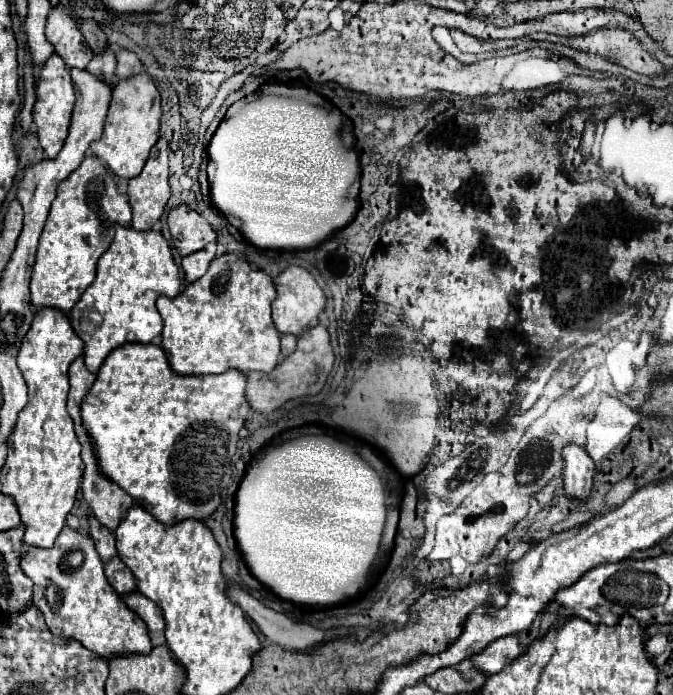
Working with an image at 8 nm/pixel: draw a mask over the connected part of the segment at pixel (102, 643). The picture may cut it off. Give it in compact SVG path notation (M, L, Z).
M64 527L54 547L24 547L20 567L34 581L32 601L42 611L46 625L54 635L76 639L106 661L114 655L144 655L152 651L146 623L122 603L124 599L116 591L112 591L104 575L104 563L100 555L96 555L88 535Z

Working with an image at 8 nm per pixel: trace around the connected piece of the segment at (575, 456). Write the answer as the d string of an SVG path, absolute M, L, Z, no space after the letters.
M568 445L562 451L564 455L564 495L572 501L586 503L594 483L594 461L586 449L578 445Z

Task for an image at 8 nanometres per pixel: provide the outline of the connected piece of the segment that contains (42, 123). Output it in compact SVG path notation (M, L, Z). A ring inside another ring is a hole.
M54 53L46 59L46 63L40 69L40 77L36 79L36 105L34 105L36 135L46 153L46 159L54 159L58 155L58 151L62 149L64 139L68 137L72 109L74 109L74 87L70 81L70 69Z

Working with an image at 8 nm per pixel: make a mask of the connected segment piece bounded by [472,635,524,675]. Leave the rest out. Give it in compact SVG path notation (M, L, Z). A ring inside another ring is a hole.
M508 635L508 637L500 637L494 643L490 643L482 653L474 655L472 661L476 663L476 667L480 667L488 675L492 675L492 673L498 673L504 665L512 663L522 653L524 653L524 649L522 649L518 637Z

